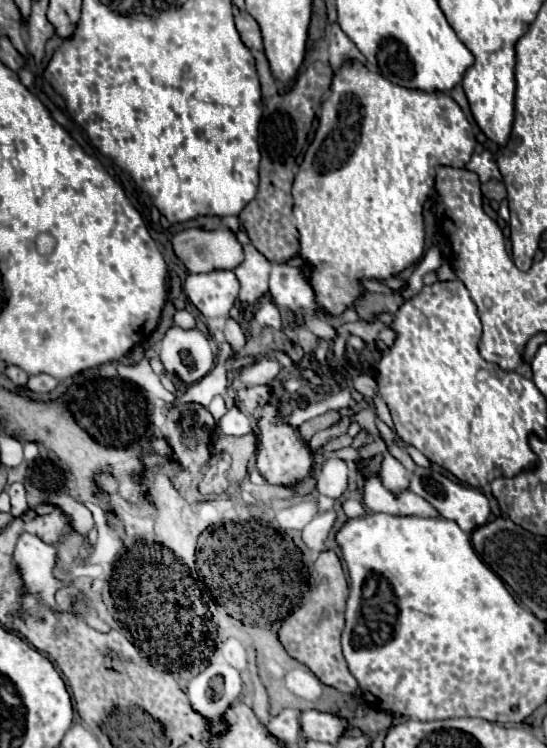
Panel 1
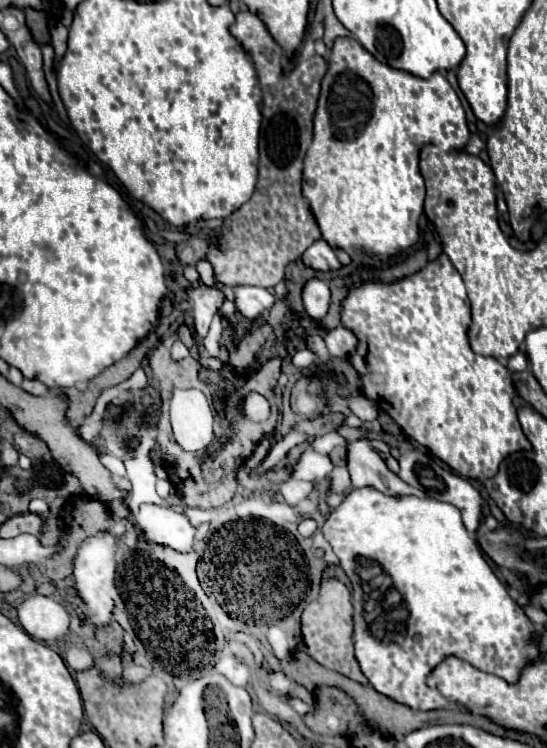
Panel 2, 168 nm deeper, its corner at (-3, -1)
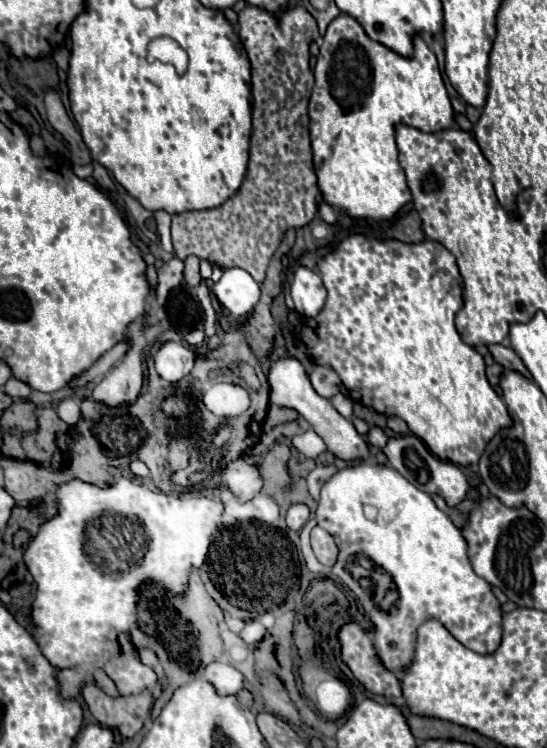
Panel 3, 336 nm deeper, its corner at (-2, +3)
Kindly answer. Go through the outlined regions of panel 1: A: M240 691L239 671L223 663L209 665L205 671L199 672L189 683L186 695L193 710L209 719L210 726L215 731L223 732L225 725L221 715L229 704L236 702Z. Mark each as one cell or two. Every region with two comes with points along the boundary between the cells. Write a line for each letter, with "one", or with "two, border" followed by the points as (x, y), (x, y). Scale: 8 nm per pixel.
A: one

